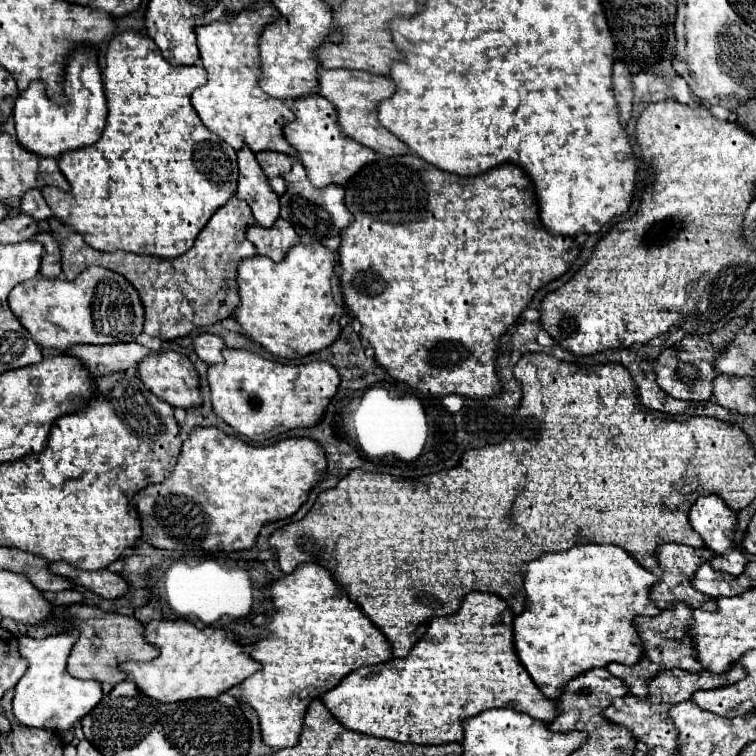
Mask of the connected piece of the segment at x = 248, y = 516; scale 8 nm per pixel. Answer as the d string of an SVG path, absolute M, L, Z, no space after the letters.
M196 427L182 443L182 451L178 455L174 471L162 483L154 483L138 491L132 503L140 515L142 541L154 547L178 551L240 551L250 549L254 545L256 535L260 533L260 527L264 523L294 515L308 499L310 489L320 479L324 479L324 475L324 451L318 443L310 439L290 437L264 447L254 447L238 437L226 435L216 427Z

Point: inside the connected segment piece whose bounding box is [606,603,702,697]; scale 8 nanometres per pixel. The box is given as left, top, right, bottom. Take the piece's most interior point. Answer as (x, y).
(667, 631)

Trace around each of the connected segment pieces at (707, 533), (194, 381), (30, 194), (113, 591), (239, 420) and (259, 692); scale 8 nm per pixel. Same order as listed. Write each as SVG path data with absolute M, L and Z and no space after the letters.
M708 495L694 501L688 511L688 521L704 539L706 547L716 553L714 559L718 563L718 571L730 575L740 575L744 571L748 559L732 541L736 513L728 509L720 497Z
M162 349L156 353L150 353L146 359L142 359L142 363L138 363L138 377L142 379L142 383L160 399L164 399L166 403L170 403L172 407L196 407L202 403L200 393L198 393L198 373L192 365L192 361L182 355L176 353L172 349Z
M38 189L26 191L26 195L22 195L22 201L20 201L18 209L20 209L20 213L26 213L36 221L42 221L42 219L48 219L48 217L54 215Z
M108 569L78 571L78 577L72 579L72 583L80 585L84 589L90 589L104 599L116 599L128 591L126 581L118 573L112 573Z
M222 349L222 355L224 363L210 365L206 373L212 411L238 435L252 441L266 441L290 429L316 425L340 383L338 371L326 361L284 365L244 349Z
M302 563L292 573L272 581L266 591L274 605L268 621L268 637L256 641L250 651L250 655L262 665L262 669L256 671L254 677L248 677L240 683L240 695L236 699L250 705L252 711L258 715L264 745L282 749L296 745L302 731L304 711L314 697L320 697L328 689L336 687L344 675L362 665L376 665L392 659L392 651L382 631L378 631L378 627L374 627L366 615L360 615L360 609L348 599L346 591L332 581L332 575L324 567Z

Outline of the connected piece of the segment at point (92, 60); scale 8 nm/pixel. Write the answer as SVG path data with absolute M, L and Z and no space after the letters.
M78 45L78 53L74 53L74 69L66 69L66 99L66 105L53 104L46 95L42 81L36 80L18 96L14 107L14 121L18 141L24 149L56 159L64 151L82 149L94 145L100 139L106 123L106 99L102 89L98 53L92 45Z

